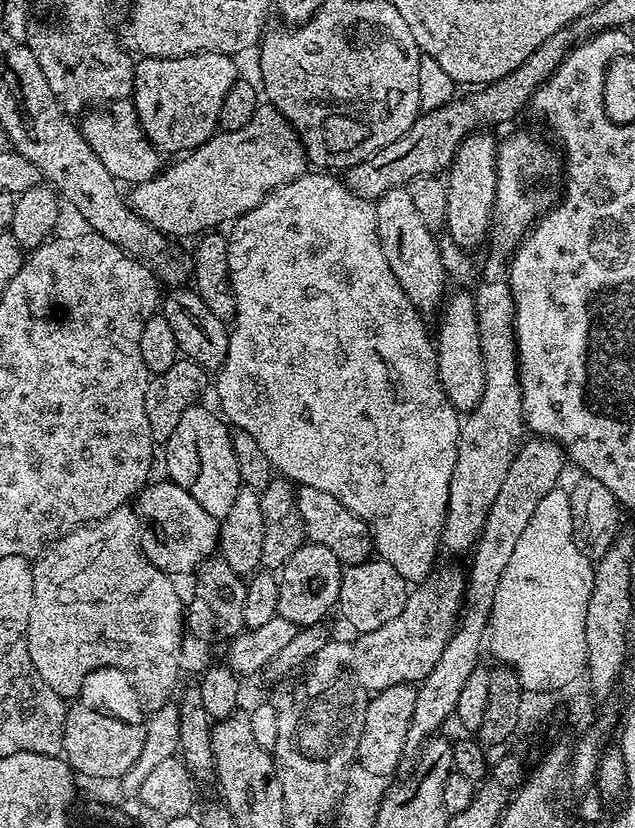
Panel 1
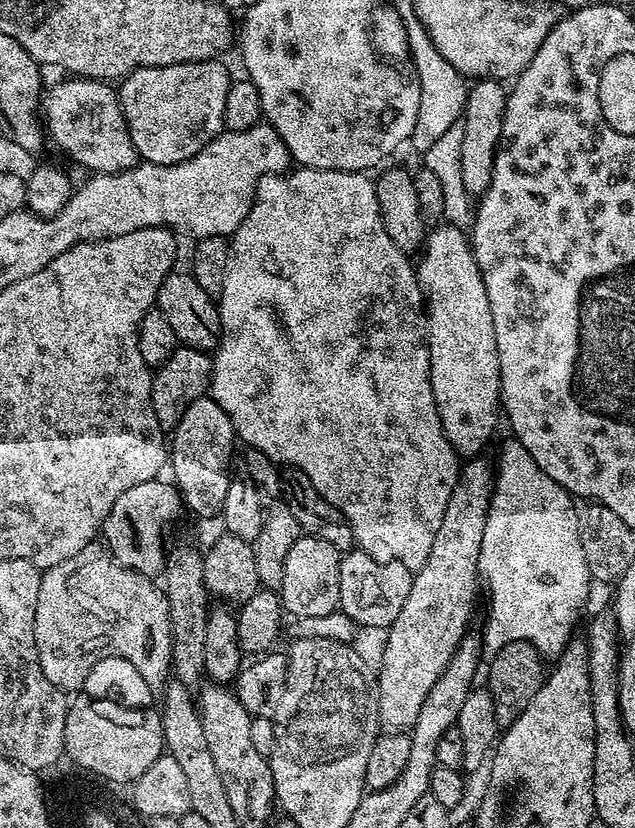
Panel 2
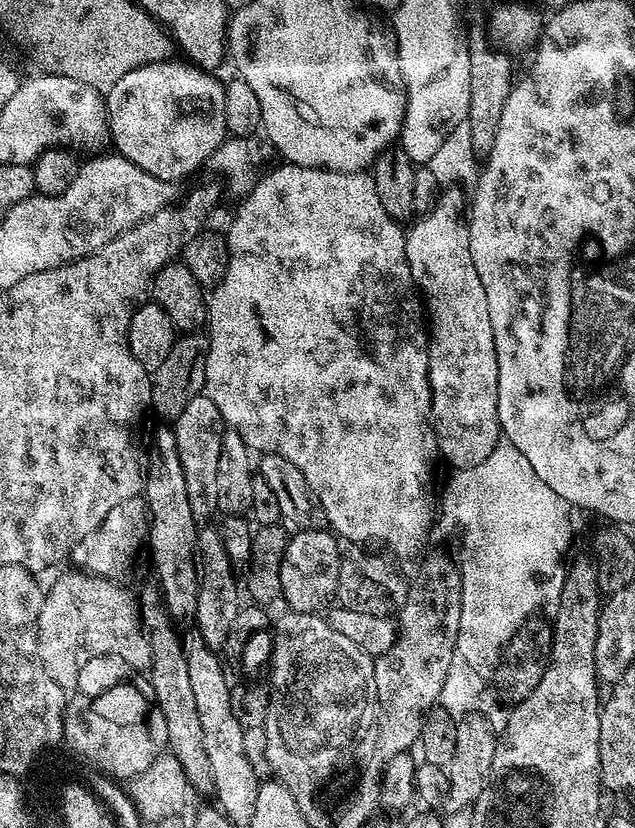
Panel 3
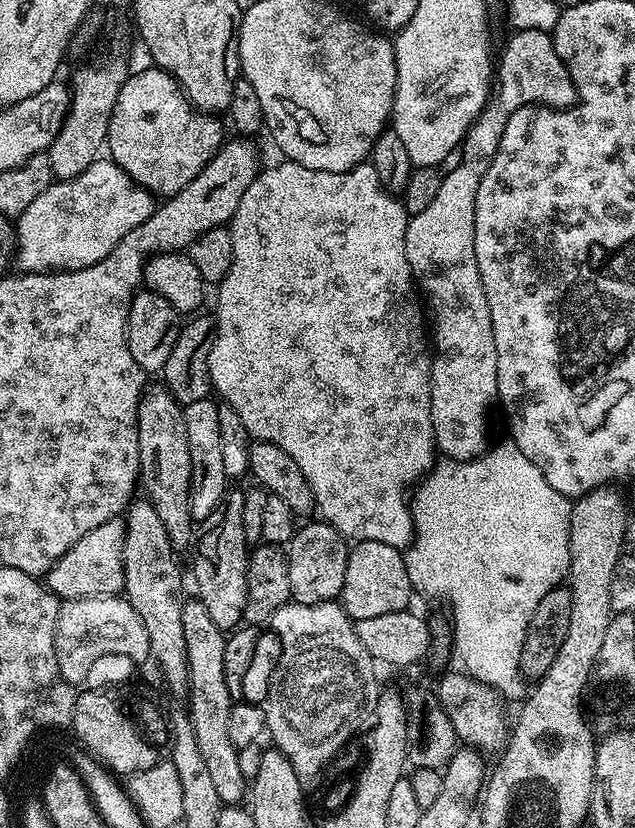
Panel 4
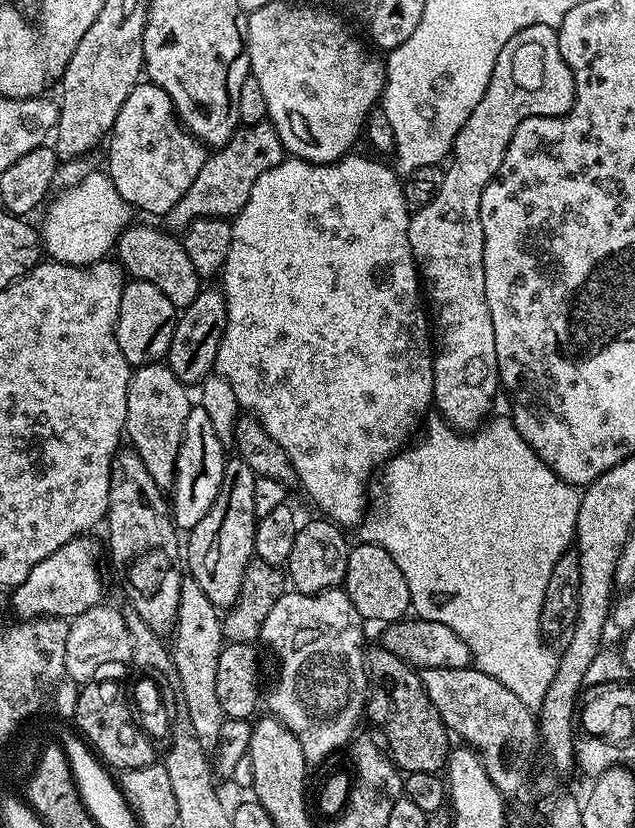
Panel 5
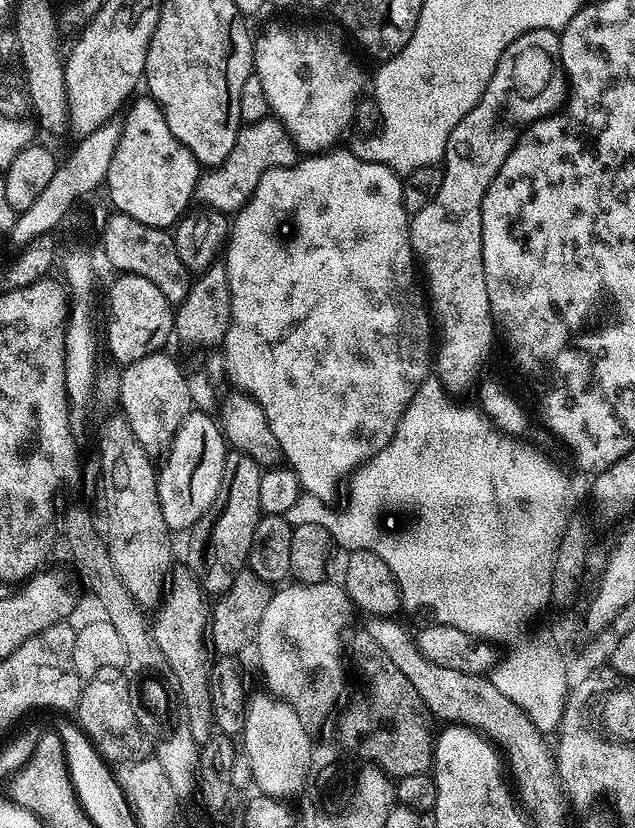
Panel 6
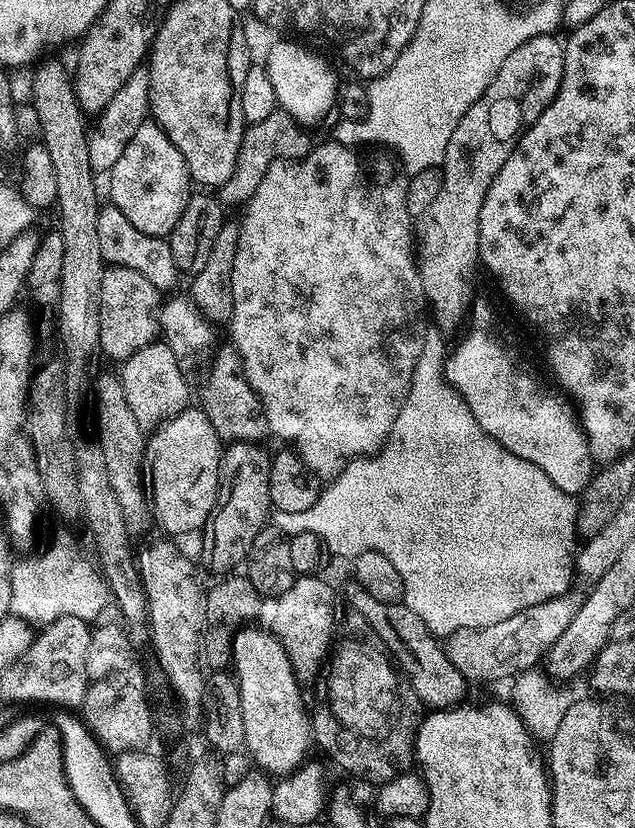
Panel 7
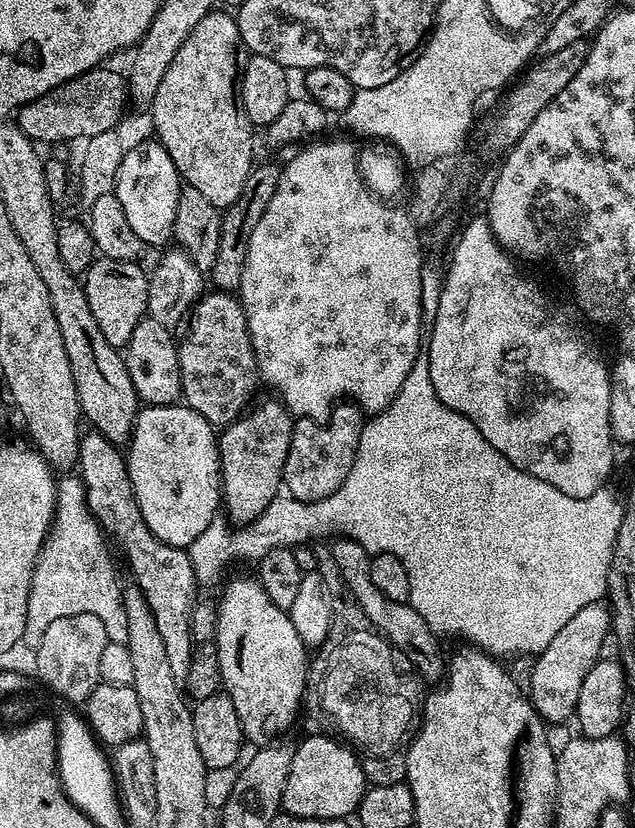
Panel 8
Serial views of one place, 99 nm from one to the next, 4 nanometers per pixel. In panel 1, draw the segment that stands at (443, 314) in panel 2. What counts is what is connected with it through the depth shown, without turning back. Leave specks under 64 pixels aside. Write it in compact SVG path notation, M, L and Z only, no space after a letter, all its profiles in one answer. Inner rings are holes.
M456 290L447 297L442 308L444 317L440 320L440 334L436 334L436 361L438 362L438 378L442 382L442 390L446 390L446 398L461 414L467 414L478 406L482 398L482 390L486 386L486 366L482 356L482 342L476 317L476 302L471 291Z

